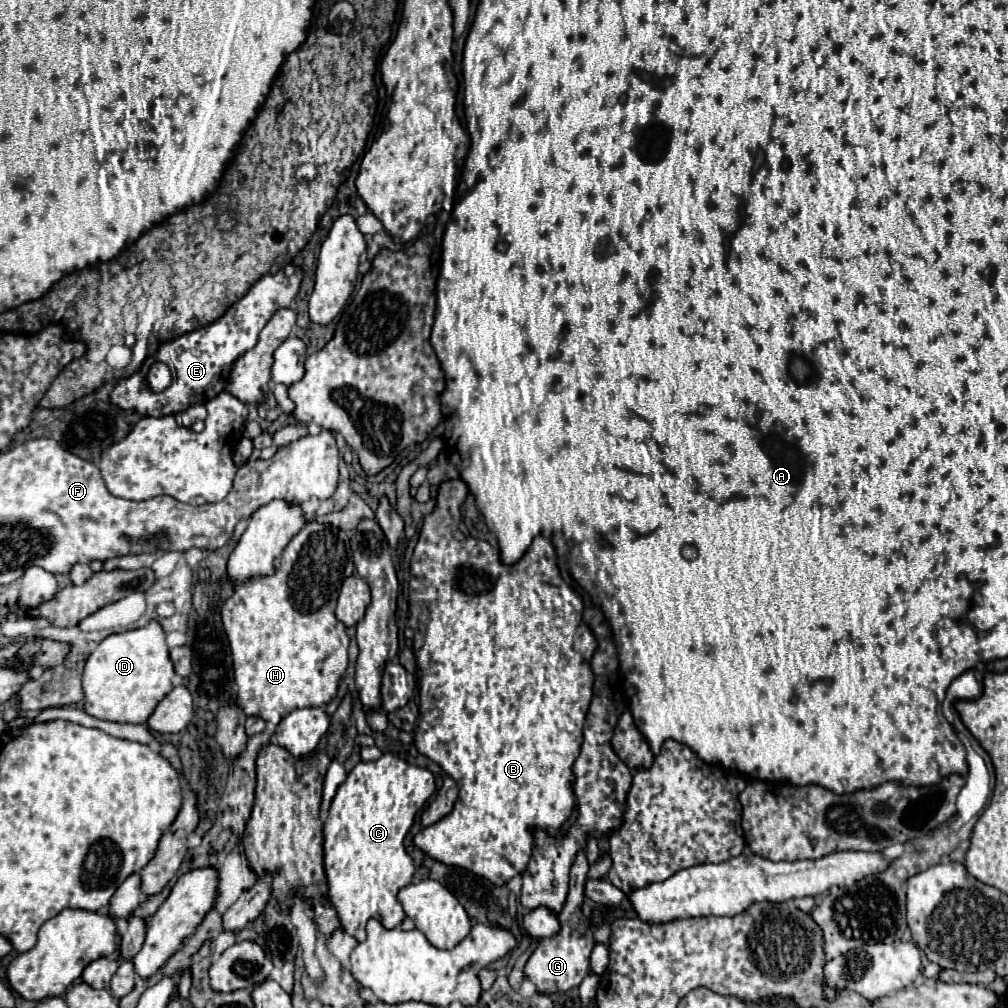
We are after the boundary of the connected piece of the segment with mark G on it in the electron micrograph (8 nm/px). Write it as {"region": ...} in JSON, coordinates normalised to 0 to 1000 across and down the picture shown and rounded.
{"region":[[[580,845],[572,847],[572,853],[566,859],[566,877],[564,877],[564,887],[559,903],[555,905],[555,925],[549,927],[547,931],[539,931],[535,938],[529,942],[525,954],[521,956],[521,968],[527,970],[537,986],[551,986],[551,984],[563,984],[566,980],[572,980],[578,970],[586,964],[584,960],[584,948],[590,938],[588,925],[584,919],[584,913],[578,909],[578,883],[580,883],[580,873],[582,873],[582,851]]]}

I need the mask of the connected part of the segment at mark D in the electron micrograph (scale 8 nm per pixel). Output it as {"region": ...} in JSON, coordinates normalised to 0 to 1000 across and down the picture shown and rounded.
{"region":[[[156,615],[134,625],[110,629],[96,639],[84,657],[84,706],[100,714],[144,718],[152,700],[156,700],[156,696],[160,696],[160,692],[172,683],[172,669],[164,627]]]}

